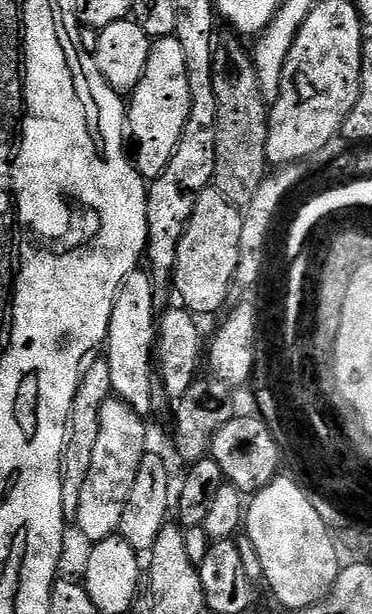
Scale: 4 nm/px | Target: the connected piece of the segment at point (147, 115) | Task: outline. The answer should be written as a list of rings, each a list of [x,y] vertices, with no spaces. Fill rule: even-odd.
[[[176,35],[157,38],[150,47],[148,67],[144,67],[144,75],[140,79],[140,83],[134,88],[128,101],[128,129],[132,134],[133,144],[134,141],[138,144],[136,164],[139,173],[146,178],[147,182],[157,179],[168,167],[170,160],[173,159],[184,127],[188,123],[191,103],[192,91],[188,83],[188,59],[184,59],[184,47],[180,47],[180,39]]]

